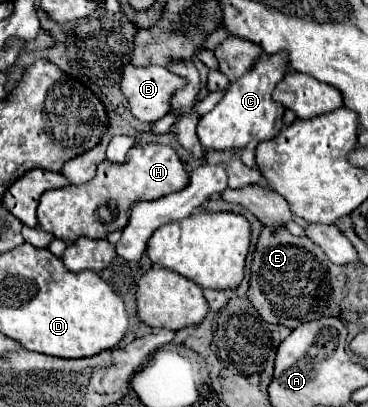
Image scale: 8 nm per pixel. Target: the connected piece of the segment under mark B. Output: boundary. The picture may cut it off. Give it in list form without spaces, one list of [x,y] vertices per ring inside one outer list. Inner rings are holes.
[[[124,66],[122,92],[140,122],[156,122],[170,112],[172,96],[184,88],[184,78],[162,66]]]

